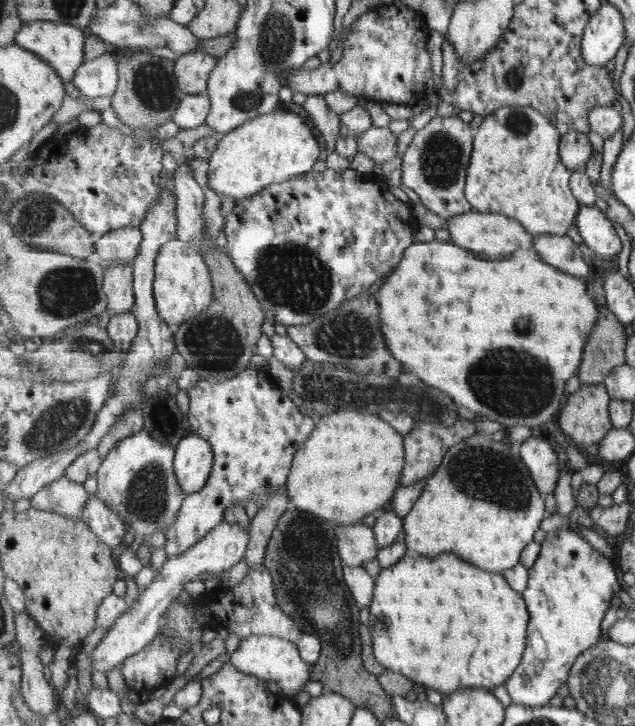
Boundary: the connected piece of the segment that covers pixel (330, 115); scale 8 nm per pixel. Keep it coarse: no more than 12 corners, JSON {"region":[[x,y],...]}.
{"region":[[311,94],[302,107],[321,134],[328,153],[336,152],[341,115],[323,94]]}

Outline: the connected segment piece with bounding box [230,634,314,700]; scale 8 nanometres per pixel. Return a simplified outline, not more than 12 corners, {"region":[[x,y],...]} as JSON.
{"region":[[255,634],[240,640],[232,664],[273,680],[293,700],[314,666],[298,643]]}

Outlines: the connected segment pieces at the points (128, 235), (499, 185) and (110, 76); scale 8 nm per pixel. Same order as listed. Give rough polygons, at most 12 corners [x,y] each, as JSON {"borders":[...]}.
{"borders":[[[139,227],[96,237],[106,270],[134,265],[143,240]],[[506,106],[474,136],[465,195],[533,235],[566,236],[582,204],[562,134]],[[105,53],[73,80],[89,99],[113,96],[119,61]]]}

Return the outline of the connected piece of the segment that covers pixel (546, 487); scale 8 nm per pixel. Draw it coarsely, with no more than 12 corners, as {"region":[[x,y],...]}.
{"region":[[540,432],[520,447],[541,494],[555,494],[563,455]]}

